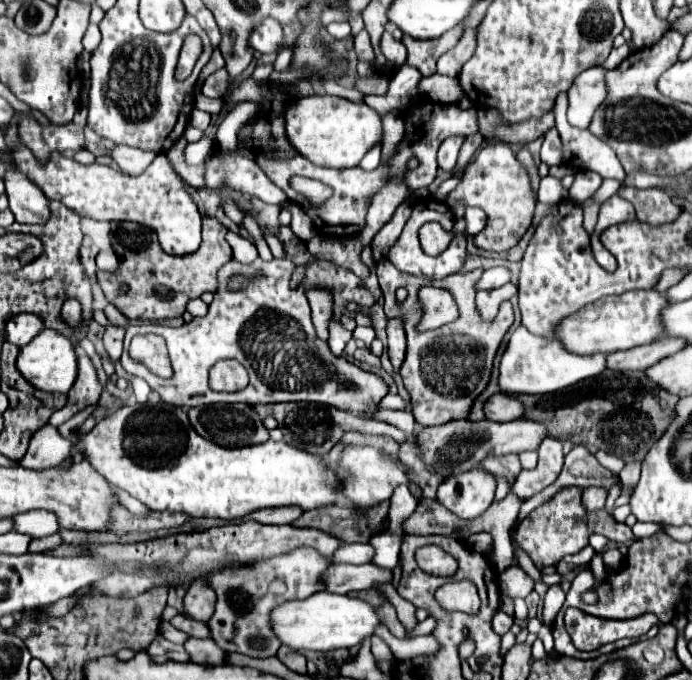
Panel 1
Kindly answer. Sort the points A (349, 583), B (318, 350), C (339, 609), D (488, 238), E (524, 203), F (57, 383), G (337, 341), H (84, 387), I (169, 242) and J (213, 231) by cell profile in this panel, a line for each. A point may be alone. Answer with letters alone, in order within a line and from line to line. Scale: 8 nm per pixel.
A
B
C
D E
F
G
H
I
J

